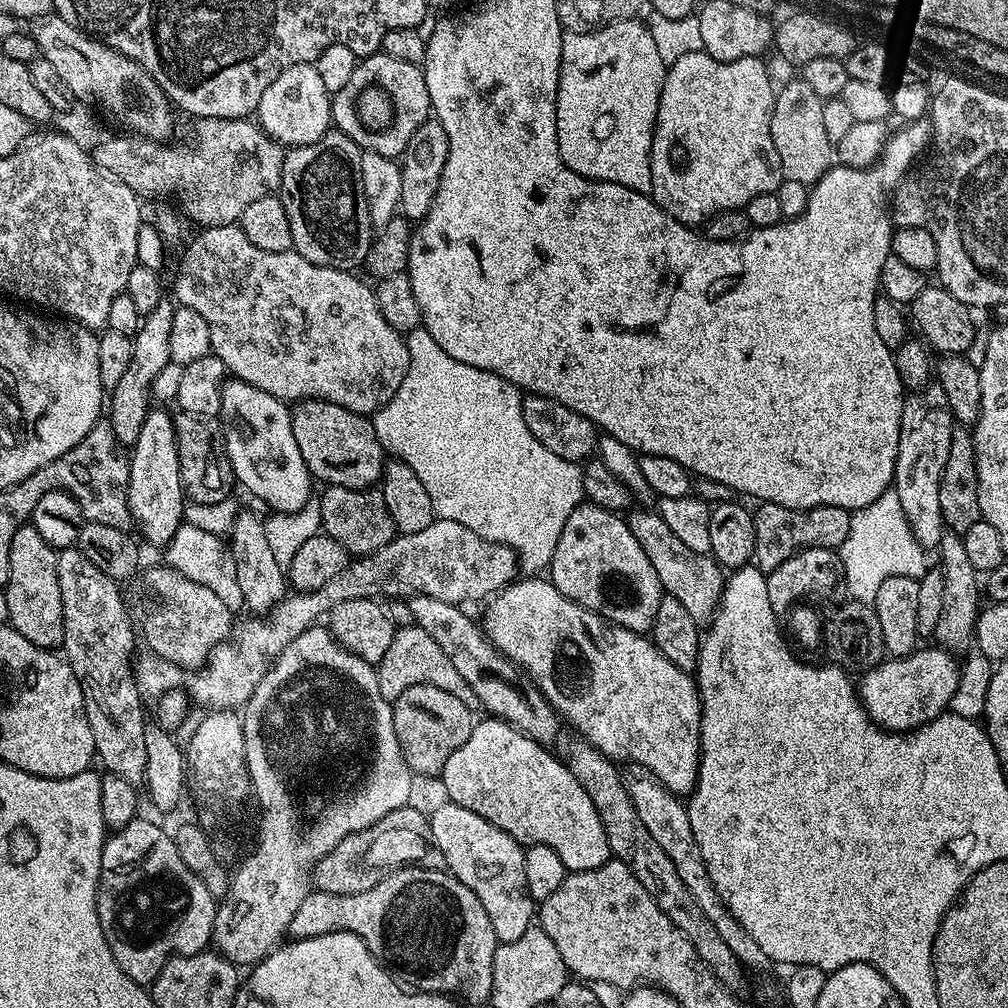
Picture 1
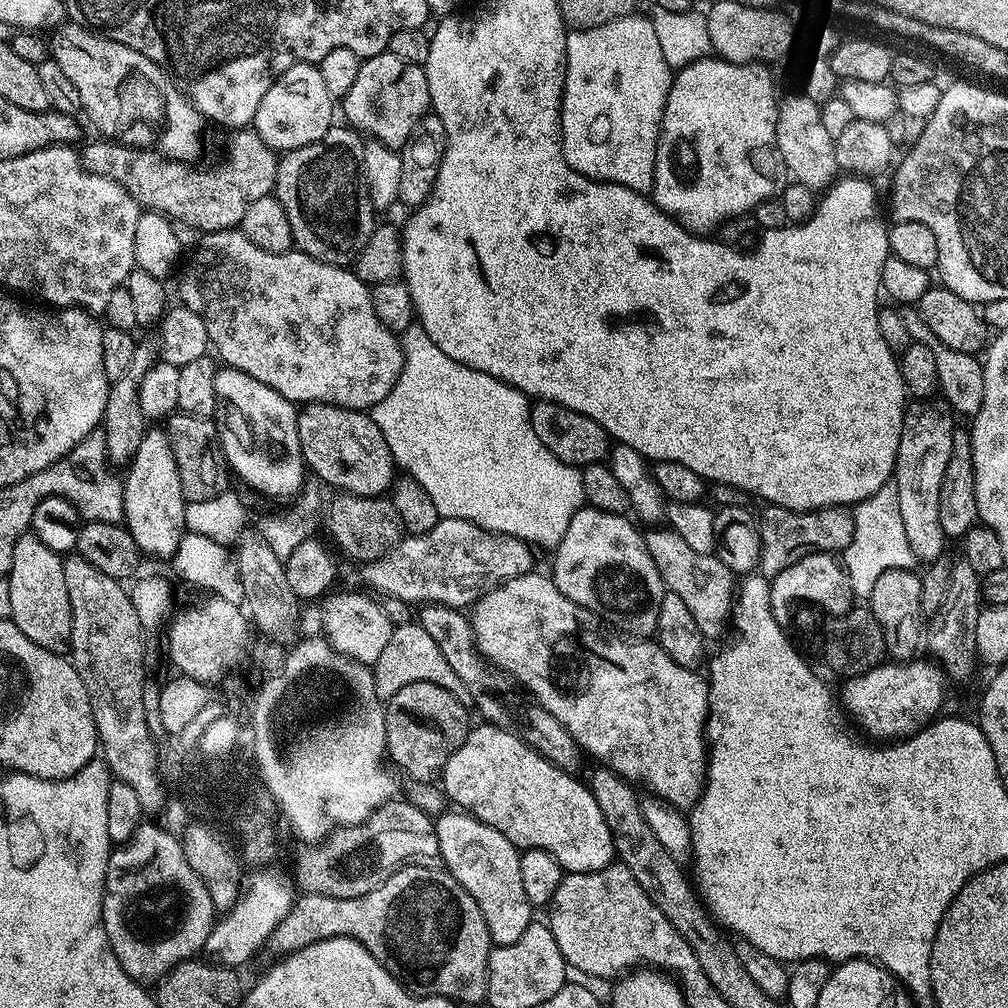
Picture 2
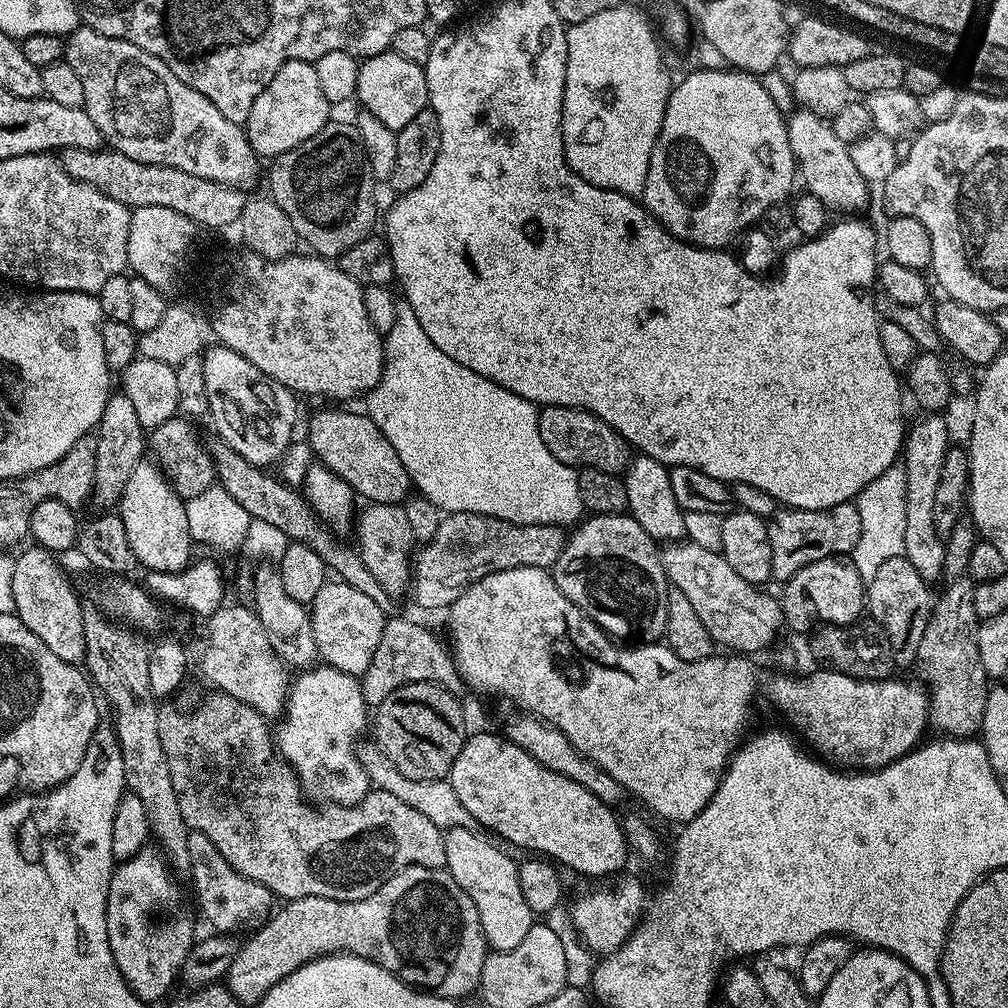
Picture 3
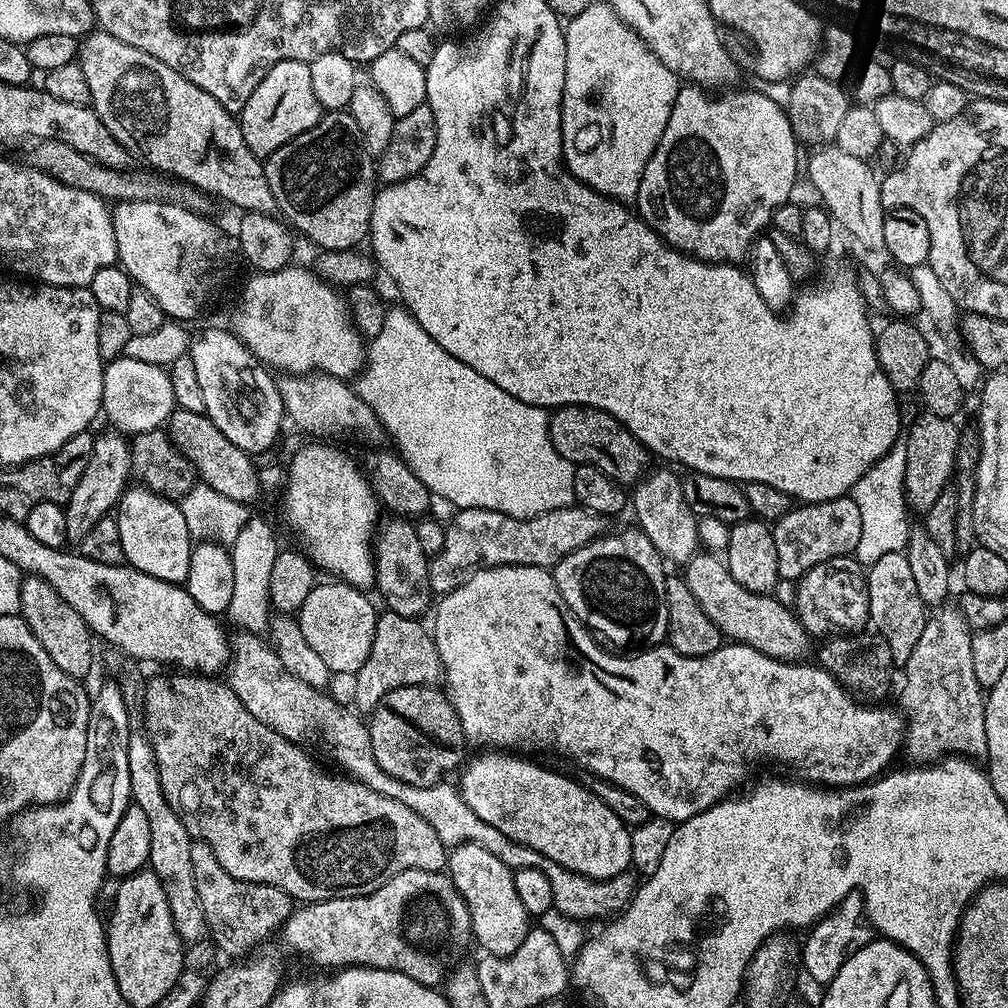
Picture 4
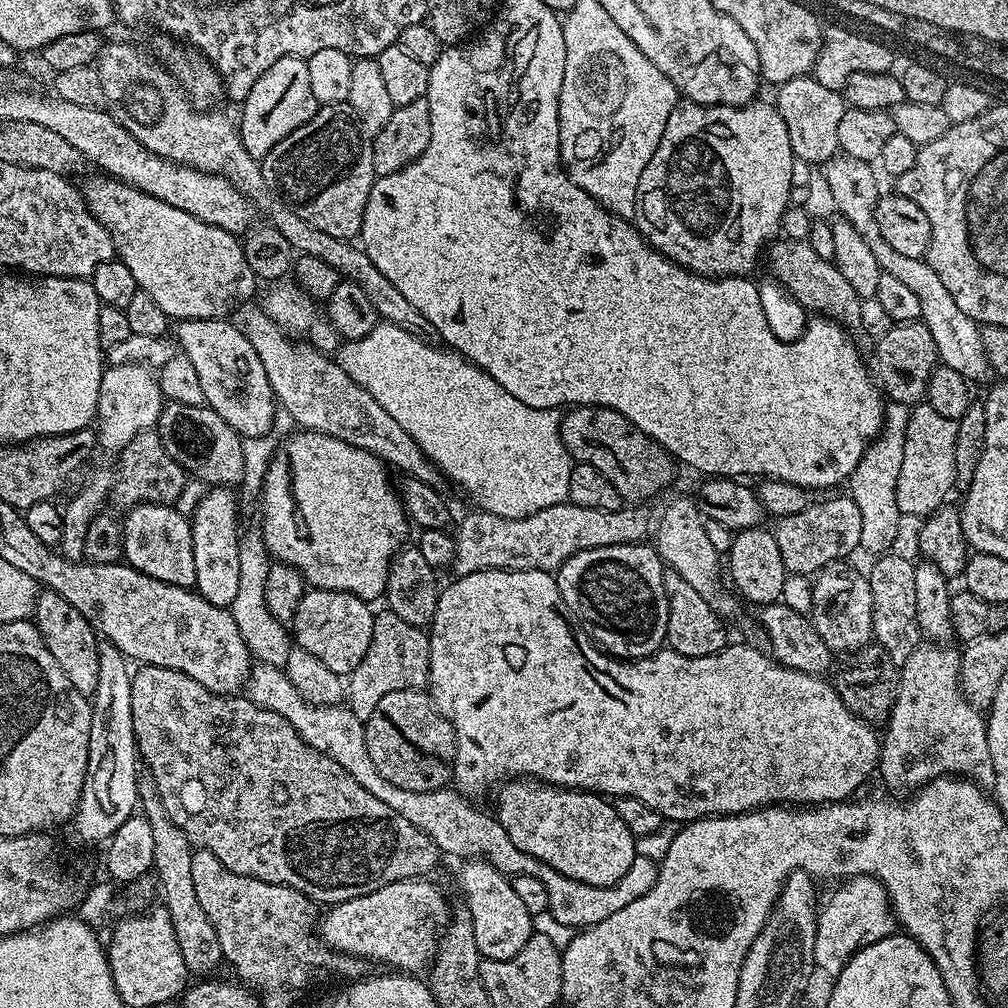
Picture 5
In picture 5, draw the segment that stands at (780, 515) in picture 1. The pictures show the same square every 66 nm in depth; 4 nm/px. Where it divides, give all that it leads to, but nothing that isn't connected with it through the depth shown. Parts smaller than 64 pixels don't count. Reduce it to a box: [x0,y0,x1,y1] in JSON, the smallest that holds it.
[774,495,862,577]

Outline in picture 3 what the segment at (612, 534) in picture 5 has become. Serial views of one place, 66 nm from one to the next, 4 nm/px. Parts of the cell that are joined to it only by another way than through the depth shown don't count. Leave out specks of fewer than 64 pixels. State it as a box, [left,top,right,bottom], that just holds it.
[410,512,565,610]

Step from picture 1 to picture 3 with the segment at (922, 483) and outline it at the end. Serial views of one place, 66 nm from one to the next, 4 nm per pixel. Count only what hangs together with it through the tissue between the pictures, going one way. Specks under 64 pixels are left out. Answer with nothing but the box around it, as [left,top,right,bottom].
[902,414,950,584]

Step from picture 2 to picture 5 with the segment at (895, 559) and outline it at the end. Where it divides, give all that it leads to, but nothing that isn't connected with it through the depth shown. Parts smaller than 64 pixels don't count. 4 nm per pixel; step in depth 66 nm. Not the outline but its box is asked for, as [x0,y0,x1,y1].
[854,403,909,554]

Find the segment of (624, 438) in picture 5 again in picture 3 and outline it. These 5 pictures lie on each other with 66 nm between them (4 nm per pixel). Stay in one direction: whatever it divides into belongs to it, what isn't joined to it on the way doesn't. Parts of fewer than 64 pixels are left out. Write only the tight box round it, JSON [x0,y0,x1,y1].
[538,404,630,474]

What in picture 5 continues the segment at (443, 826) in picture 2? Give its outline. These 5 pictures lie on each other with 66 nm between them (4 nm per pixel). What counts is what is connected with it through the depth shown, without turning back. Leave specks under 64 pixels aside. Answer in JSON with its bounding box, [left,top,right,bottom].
[460,858,532,960]

